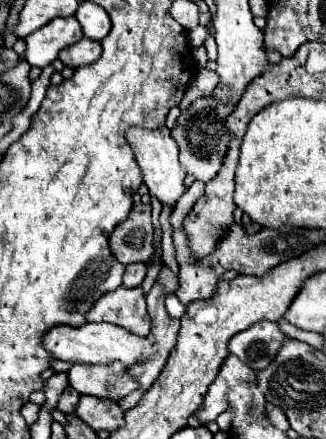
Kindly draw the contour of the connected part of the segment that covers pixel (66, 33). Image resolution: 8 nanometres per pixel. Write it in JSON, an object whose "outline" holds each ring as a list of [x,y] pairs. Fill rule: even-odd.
{"outline":[[[74,16],[54,18],[46,26],[26,36],[26,60],[30,66],[44,68],[58,58],[58,52],[82,38],[82,28]]]}

